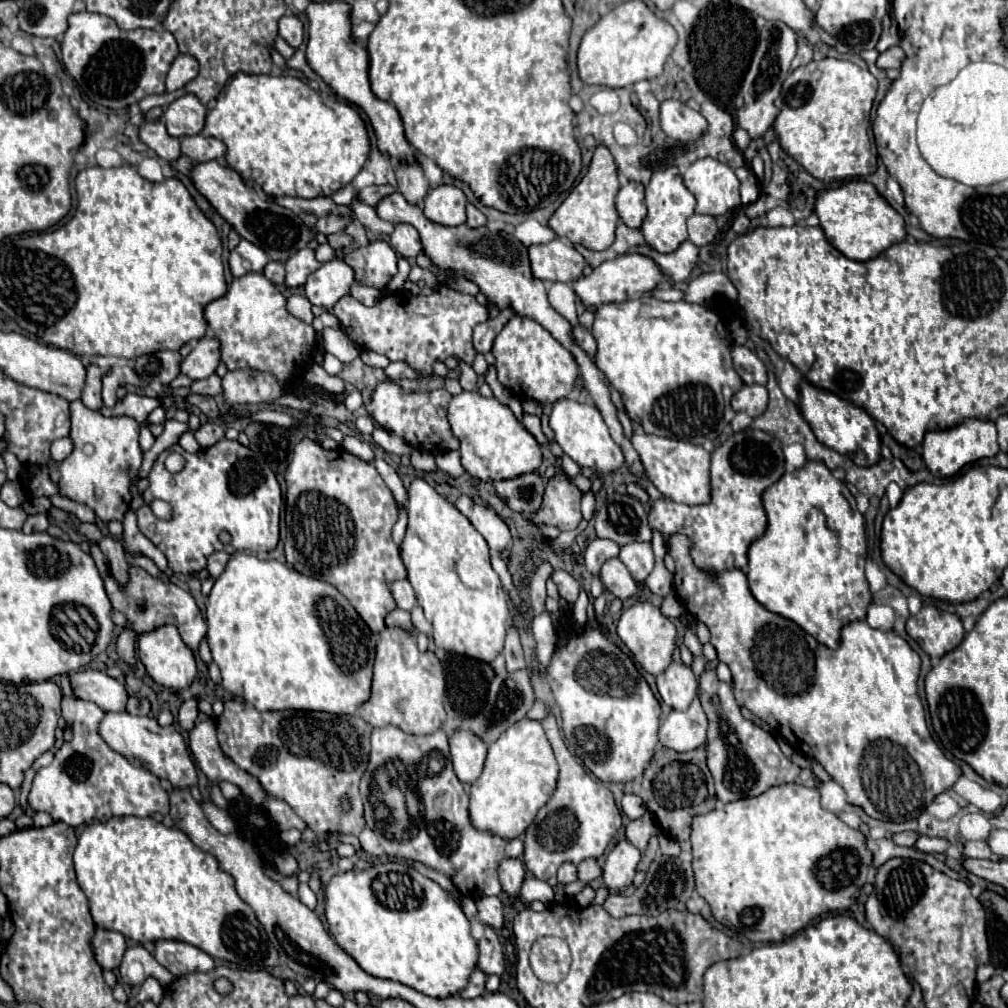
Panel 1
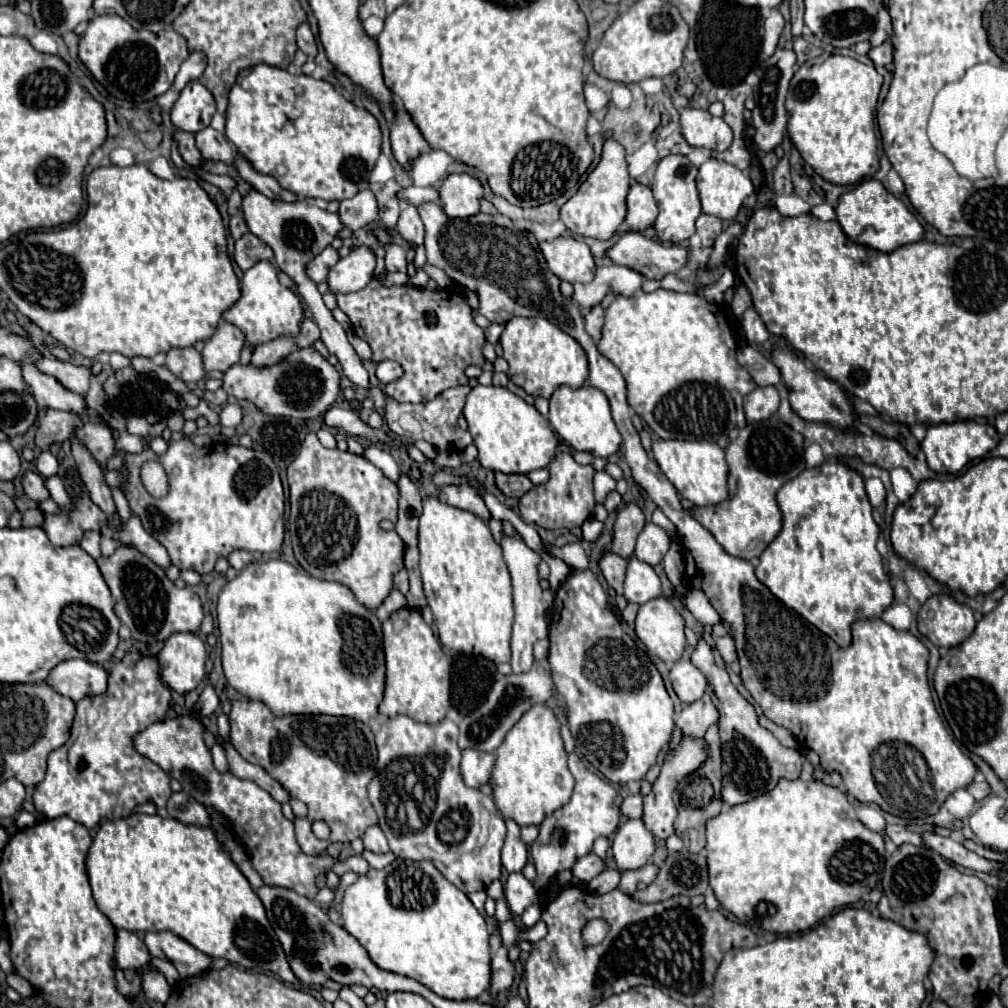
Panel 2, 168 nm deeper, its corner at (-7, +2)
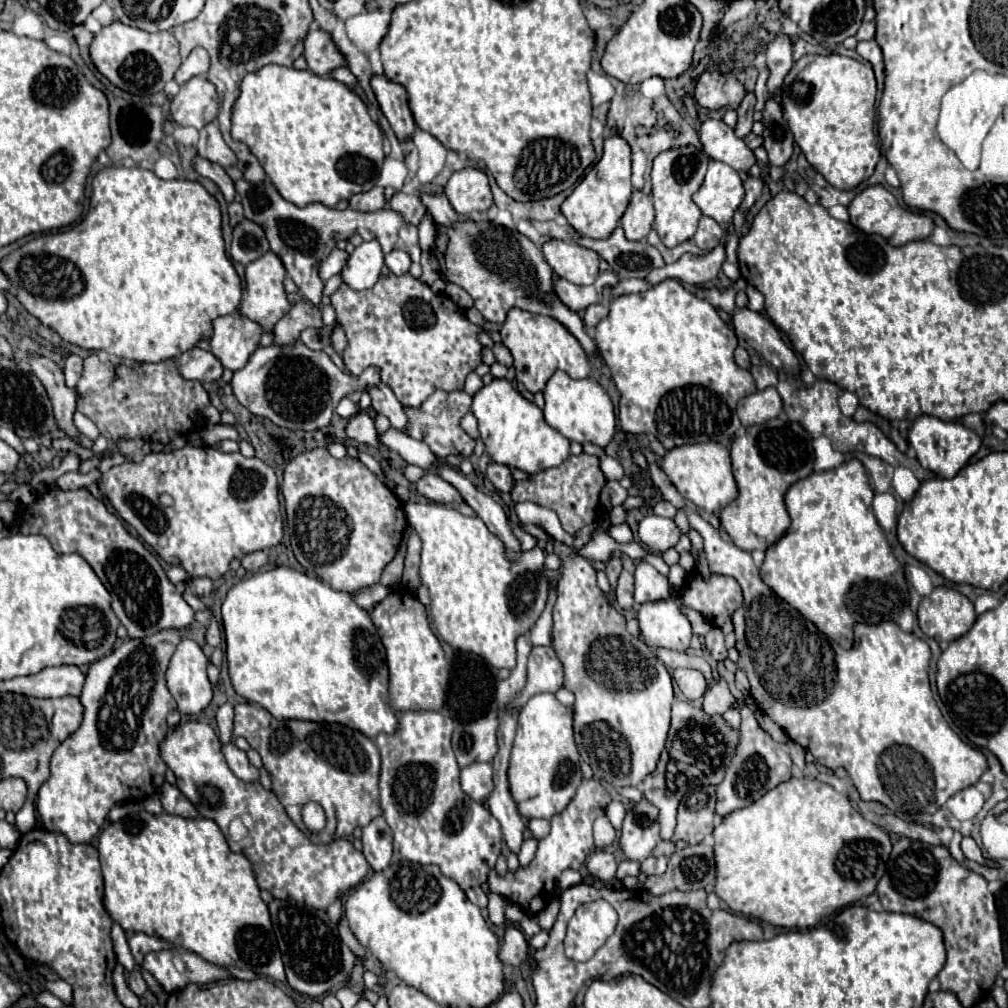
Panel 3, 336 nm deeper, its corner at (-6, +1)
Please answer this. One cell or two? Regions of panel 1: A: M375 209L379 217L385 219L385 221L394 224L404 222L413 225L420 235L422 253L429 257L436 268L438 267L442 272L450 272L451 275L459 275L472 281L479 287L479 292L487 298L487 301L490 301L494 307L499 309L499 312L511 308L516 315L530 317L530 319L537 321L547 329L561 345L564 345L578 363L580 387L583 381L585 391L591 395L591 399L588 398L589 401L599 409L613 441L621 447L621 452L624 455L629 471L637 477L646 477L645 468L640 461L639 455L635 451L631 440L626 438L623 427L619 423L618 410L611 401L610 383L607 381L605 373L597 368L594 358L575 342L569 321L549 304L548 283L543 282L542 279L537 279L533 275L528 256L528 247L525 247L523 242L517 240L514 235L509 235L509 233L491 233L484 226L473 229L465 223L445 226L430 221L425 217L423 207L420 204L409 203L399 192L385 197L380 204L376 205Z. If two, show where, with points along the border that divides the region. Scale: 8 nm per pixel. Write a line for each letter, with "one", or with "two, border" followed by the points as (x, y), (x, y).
A: one

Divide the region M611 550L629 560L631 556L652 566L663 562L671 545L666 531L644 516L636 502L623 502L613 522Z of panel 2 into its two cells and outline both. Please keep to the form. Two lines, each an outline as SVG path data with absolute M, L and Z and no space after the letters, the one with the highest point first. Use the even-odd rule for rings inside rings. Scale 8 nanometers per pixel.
M623 502L616 512L611 550L629 560L633 556L638 535L649 520L636 502Z
M649 520L638 535L633 557L653 568L663 562L663 557L670 548L671 540L664 529Z

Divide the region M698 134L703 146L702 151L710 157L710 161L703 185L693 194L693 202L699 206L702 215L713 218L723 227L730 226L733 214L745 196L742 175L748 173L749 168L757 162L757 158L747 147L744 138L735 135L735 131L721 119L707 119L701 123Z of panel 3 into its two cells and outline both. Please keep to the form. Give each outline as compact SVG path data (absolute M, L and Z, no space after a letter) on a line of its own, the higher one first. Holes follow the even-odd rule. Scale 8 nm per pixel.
M707 119L701 123L698 134L703 146L702 151L710 159L728 164L737 170L737 173L747 174L749 168L757 162L744 138L735 135L735 131L721 119Z
M710 159L703 185L693 194L693 202L699 206L702 215L713 218L723 227L730 226L733 222L733 214L745 196L743 184L743 176L737 173L737 170L728 164Z

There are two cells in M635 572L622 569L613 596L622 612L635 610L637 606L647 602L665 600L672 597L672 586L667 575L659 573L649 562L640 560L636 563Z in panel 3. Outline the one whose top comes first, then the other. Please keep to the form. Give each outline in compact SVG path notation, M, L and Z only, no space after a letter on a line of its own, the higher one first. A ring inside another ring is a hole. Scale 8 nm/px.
M645 560L638 561L634 569L634 599L637 606L672 597L672 586L667 575L659 573Z
M622 569L622 572L618 579L618 584L614 588L613 596L618 603L617 608L622 612L629 613L627 610L635 610L637 608L634 599L634 573L627 572L626 569Z

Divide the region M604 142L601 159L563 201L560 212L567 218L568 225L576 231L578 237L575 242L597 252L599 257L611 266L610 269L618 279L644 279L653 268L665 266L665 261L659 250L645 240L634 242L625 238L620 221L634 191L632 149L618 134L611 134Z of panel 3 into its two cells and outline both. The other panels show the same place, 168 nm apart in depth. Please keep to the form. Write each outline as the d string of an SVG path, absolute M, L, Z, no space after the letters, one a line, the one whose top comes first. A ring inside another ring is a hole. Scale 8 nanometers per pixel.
M611 134L604 141L601 159L591 168L561 204L560 212L567 218L577 235L594 239L607 238L620 225L634 191L632 186L632 149L618 134Z
M621 225L607 238L594 239L578 235L575 242L597 252L611 266L610 269L618 279L644 279L653 268L665 266L657 248L650 246L645 240L627 240Z

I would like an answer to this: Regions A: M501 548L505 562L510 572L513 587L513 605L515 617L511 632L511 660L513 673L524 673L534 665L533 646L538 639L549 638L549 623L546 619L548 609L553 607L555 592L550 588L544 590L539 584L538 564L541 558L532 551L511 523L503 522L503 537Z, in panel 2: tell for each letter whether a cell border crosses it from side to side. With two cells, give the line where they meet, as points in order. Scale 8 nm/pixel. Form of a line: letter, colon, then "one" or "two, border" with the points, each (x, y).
A: one

